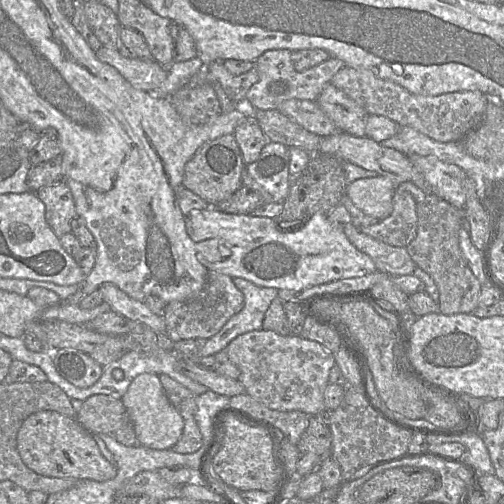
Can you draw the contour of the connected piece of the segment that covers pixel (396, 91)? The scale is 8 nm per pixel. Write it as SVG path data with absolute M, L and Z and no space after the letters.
M350 66L339 70L332 78L331 84L364 108L369 115L387 117L399 126L411 127L438 142L460 142L479 124L491 99L479 91L450 92L436 96L416 95L391 80L377 77L369 70Z

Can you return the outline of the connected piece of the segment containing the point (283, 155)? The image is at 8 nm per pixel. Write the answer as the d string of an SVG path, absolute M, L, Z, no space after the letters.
M268 141L258 159L245 164L244 169L258 186L264 202L283 203L291 182L289 174L289 148L281 143Z

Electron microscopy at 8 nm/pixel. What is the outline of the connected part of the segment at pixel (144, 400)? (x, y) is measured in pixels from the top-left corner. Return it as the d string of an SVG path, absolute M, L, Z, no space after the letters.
M139 374L121 399L141 446L154 450L166 450L171 449L179 441L183 433L184 421L166 396L159 375Z

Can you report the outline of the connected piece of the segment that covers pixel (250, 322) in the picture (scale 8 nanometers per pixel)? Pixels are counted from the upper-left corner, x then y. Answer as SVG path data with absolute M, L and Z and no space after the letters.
M235 277L233 281L244 295L244 307L233 315L218 333L207 339L198 353L198 358L215 355L237 336L262 329L265 313L278 295L277 288L258 286L241 277Z

